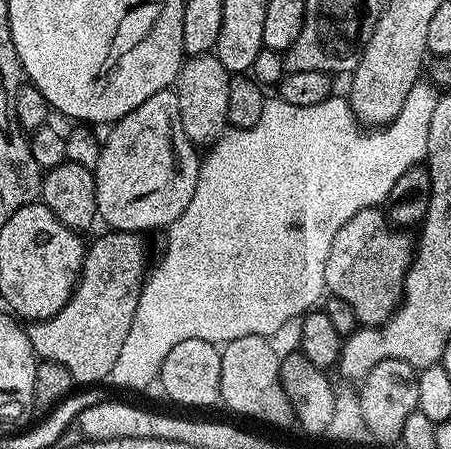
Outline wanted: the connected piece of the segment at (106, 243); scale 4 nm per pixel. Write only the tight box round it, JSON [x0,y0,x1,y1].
[29,230,147,384]

